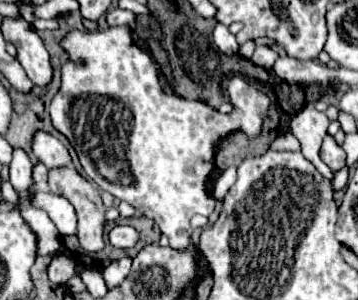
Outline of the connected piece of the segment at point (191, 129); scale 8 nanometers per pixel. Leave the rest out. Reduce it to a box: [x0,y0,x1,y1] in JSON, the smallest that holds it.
[49,25,271,249]

